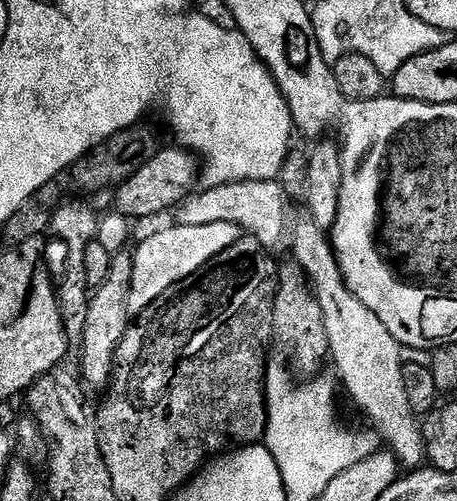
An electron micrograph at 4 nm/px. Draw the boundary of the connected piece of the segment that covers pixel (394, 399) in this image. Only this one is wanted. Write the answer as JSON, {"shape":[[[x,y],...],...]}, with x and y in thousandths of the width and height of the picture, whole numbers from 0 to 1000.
{"shape":[[[600,359],[593,363],[508,363],[505,367],[488,367],[486,371],[460,371],[455,375],[442,377],[438,383],[425,383],[425,385],[416,387],[414,393],[407,395],[405,401],[398,403],[394,411],[385,413],[383,429],[387,427],[385,441],[389,445],[394,445],[394,449],[400,449],[400,451],[451,451],[453,447],[514,447],[516,451],[527,453],[530,461],[534,461],[534,465],[538,469],[556,467],[556,471],[562,473],[565,479],[571,481],[573,487],[580,489],[582,495],[589,499],[624,499],[624,497],[632,495],[635,503],[641,505],[639,521],[643,525],[648,525],[648,529],[656,531],[659,539],[667,545],[667,553],[674,555],[676,567],[685,575],[685,589],[691,591],[691,595],[698,599],[698,615],[702,615],[707,619],[707,655],[716,655],[716,679],[720,681],[720,715],[724,717],[724,723],[731,723],[731,727],[737,729],[737,747],[742,752],[746,752],[746,762],[748,762],[748,764],[744,762],[744,768],[751,772],[751,778],[753,778],[751,768],[755,768],[755,778],[759,784],[764,784],[766,798],[772,800],[775,806],[781,808],[783,814],[790,816],[792,822],[799,824],[803,832],[807,832],[810,844],[805,842],[805,848],[810,852],[814,852],[814,856],[821,860],[827,876],[832,876],[832,880],[836,884],[840,884],[840,888],[842,888],[842,882],[847,888],[851,888],[845,892],[849,892],[849,896],[858,902],[858,906],[864,908],[864,912],[869,912],[871,924],[875,924],[875,928],[880,932],[895,930],[895,932],[886,932],[886,934],[919,932],[923,928],[923,924],[928,924],[932,920],[930,880],[926,878],[926,870],[921,868],[921,842],[917,840],[915,828],[906,826],[904,816],[899,814],[897,802],[891,800],[891,780],[886,778],[886,772],[882,768],[882,735],[886,733],[886,725],[880,723],[877,715],[875,715],[875,703],[880,697],[880,689],[877,689],[877,685],[873,685],[864,679],[864,671],[856,671],[856,663],[847,663],[847,653],[840,651],[838,639],[829,639],[829,631],[821,631],[821,623],[812,623],[812,615],[803,615],[803,607],[794,607],[790,601],[786,601],[783,595],[779,595],[779,591],[772,589],[772,585],[759,575],[759,571],[755,567],[755,555],[748,553],[746,537],[742,535],[742,527],[737,525],[737,509],[729,505],[729,495],[726,495],[722,477],[716,473],[713,461],[707,461],[694,453],[694,449],[689,447],[689,439],[683,435],[683,431],[676,429],[674,423],[670,423],[665,417],[648,419],[648,415],[641,413],[639,407],[632,405],[632,401],[637,401],[637,389],[635,389],[632,381],[626,379],[624,373],[615,369],[613,361]]]}

